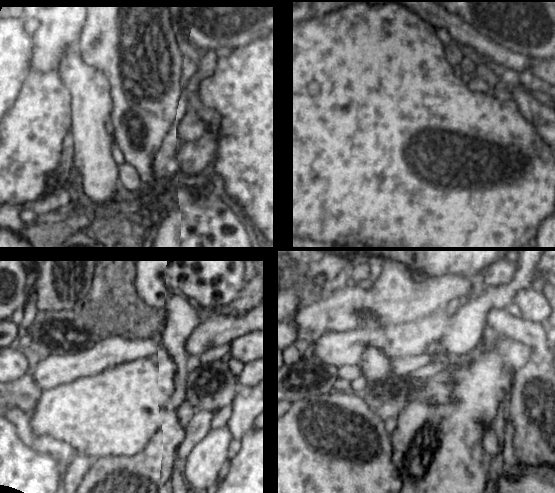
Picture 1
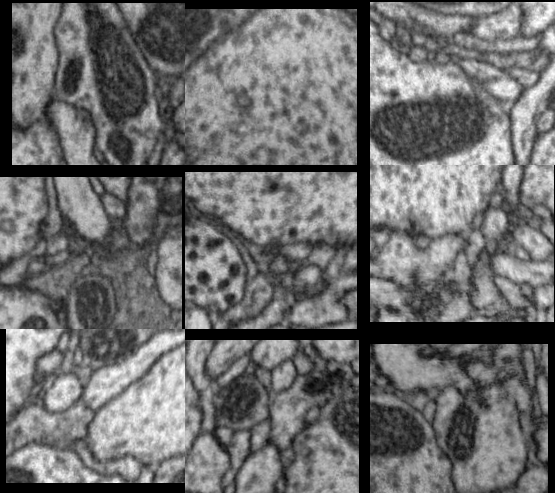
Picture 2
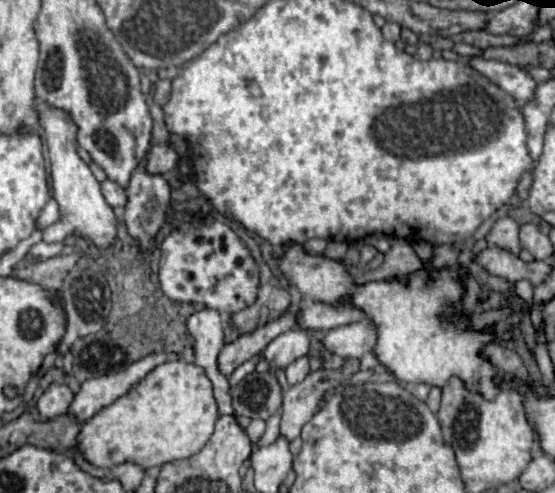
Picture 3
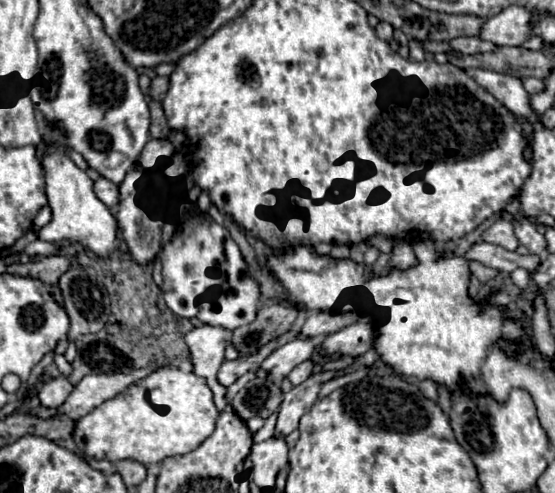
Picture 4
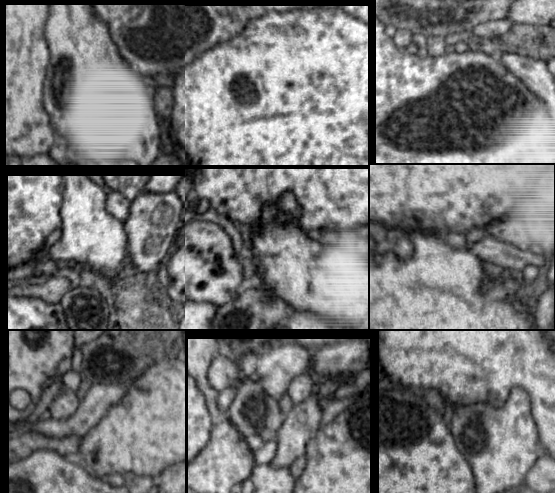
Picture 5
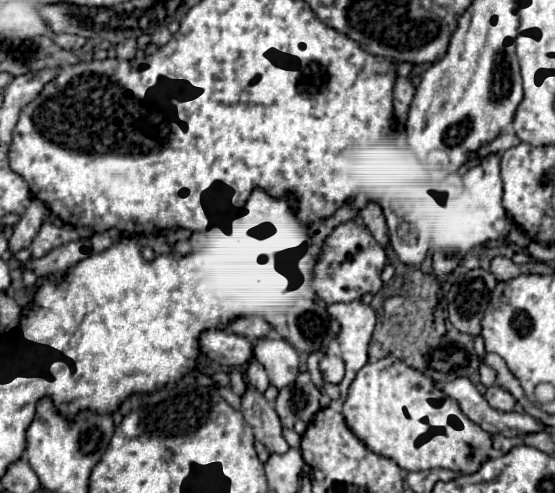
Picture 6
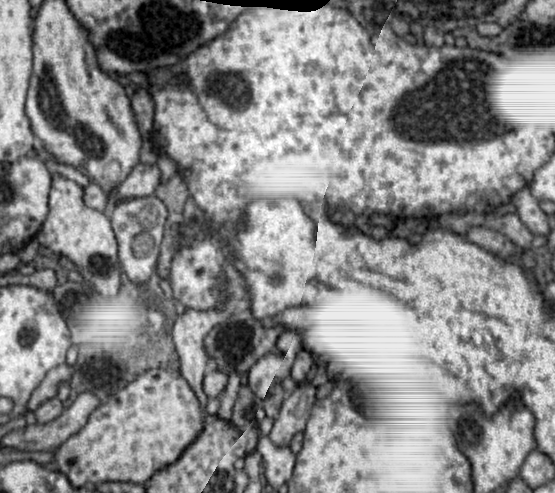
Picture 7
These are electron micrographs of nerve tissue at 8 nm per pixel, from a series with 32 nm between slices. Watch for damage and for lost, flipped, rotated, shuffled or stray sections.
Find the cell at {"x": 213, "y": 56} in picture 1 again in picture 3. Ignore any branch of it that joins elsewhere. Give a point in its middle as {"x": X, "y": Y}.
{"x": 164, "y": 89}

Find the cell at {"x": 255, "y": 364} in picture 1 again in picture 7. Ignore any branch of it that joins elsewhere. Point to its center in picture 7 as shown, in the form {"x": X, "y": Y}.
{"x": 302, "y": 366}

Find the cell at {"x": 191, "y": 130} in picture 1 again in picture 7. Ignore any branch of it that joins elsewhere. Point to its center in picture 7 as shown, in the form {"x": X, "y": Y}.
{"x": 147, "y": 177}

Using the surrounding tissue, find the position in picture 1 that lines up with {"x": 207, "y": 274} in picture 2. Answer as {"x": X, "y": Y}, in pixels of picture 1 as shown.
{"x": 201, "y": 266}

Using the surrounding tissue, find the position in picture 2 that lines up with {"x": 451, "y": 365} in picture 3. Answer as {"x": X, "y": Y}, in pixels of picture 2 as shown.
{"x": 447, "y": 380}

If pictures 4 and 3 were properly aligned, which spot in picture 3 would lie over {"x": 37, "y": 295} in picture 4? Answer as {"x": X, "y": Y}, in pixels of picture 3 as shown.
{"x": 38, "y": 299}

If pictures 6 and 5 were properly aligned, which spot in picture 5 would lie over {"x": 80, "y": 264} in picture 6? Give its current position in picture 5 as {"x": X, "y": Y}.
{"x": 479, "y": 257}

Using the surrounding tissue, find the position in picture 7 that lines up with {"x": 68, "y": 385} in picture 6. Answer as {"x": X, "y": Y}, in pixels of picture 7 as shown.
{"x": 491, "y": 373}

